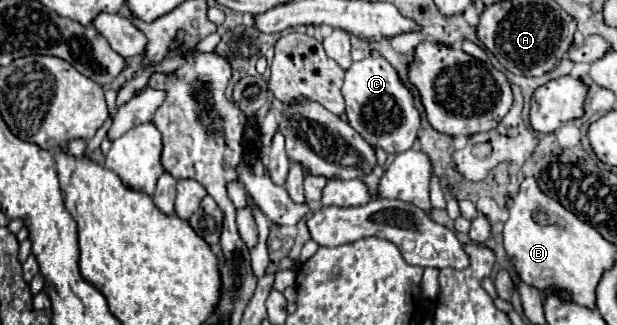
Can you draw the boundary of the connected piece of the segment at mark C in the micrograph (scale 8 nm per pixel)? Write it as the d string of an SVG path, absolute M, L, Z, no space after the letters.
M367 56L359 62L353 62L349 70L345 70L345 80L341 94L345 98L345 114L347 122L375 148L383 148L387 154L399 154L413 146L419 130L419 112L413 102L413 94L401 84L395 68L383 56Z

